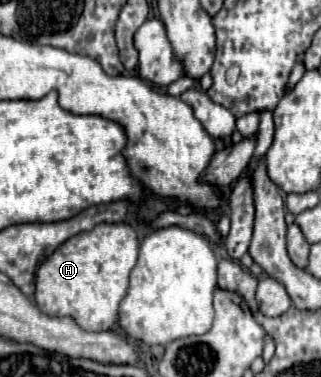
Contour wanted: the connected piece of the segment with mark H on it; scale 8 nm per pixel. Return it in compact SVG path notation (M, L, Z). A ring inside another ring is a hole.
M98 223L92 231L64 241L36 271L36 305L52 317L72 317L86 331L108 331L118 321L118 307L128 289L128 275L138 259L136 231L126 223Z

